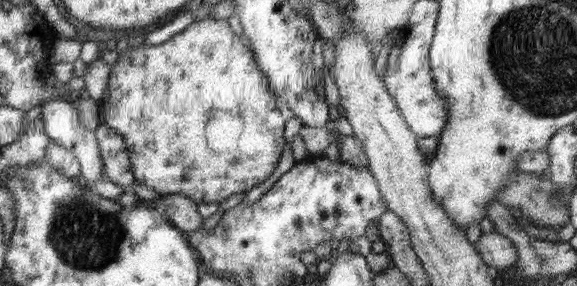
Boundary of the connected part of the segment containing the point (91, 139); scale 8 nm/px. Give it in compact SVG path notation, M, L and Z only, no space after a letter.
M55 96L41 105L43 127L51 140L56 141L70 149L80 163L80 177L88 184L102 179L102 150L99 149L99 142L96 130L88 129L81 123L79 110L72 102L62 101L60 96Z

